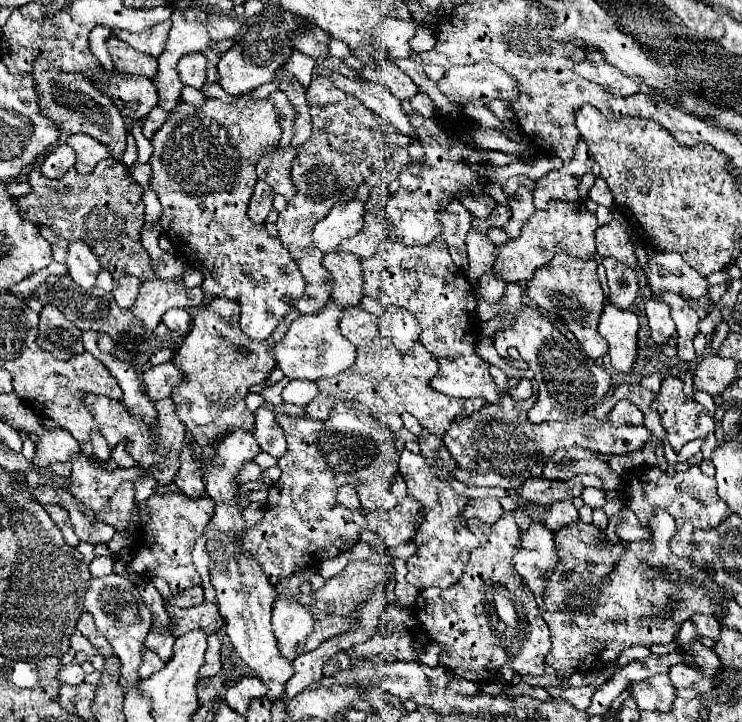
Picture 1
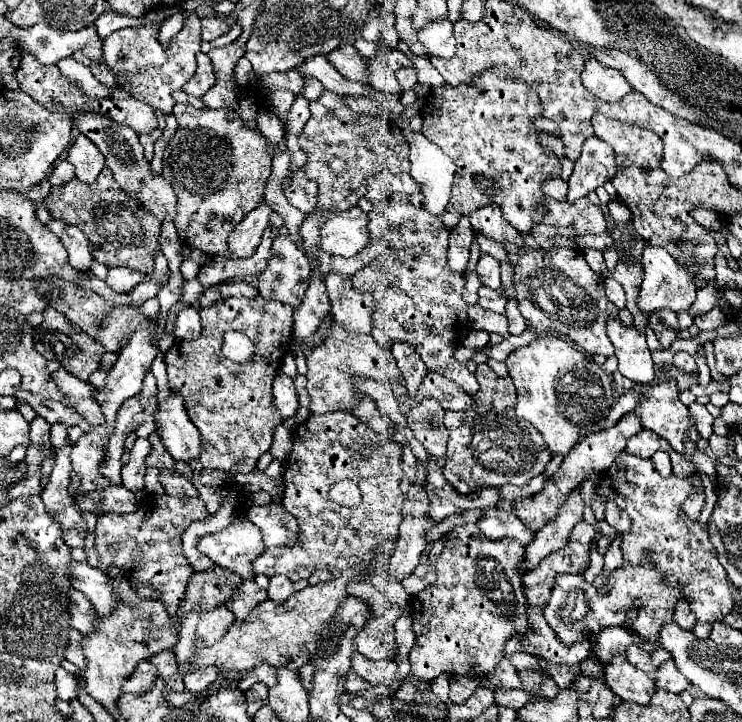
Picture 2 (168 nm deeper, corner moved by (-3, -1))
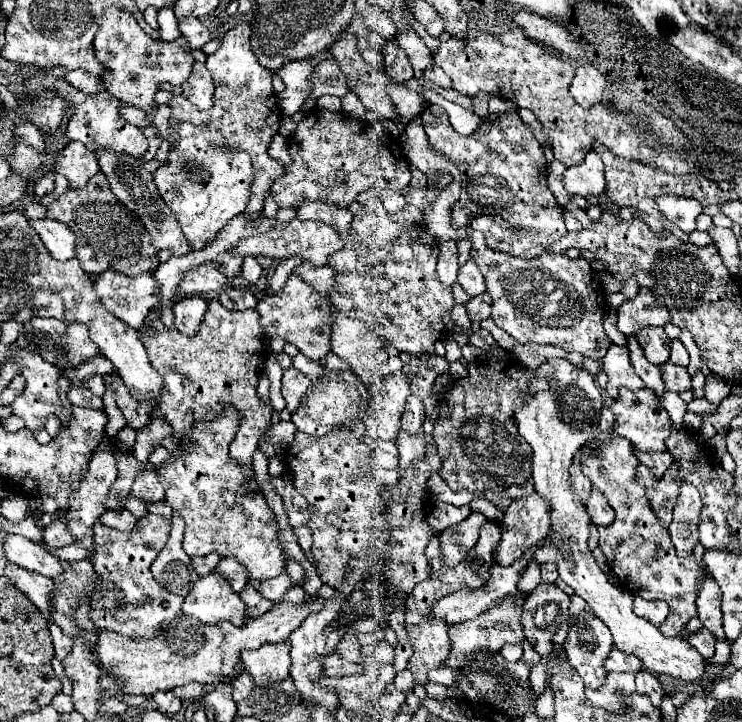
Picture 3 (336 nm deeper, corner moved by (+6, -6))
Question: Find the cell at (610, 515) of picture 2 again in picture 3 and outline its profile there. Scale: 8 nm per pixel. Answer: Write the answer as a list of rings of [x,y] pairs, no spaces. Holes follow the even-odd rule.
[[[592,488],[590,496],[588,496],[588,500],[586,500],[586,510],[588,510],[592,522],[598,524],[598,526],[608,526],[608,524],[614,520],[614,510],[612,510],[612,506],[610,506],[608,500],[604,498],[604,494],[598,492],[598,490],[594,490],[594,488]]]

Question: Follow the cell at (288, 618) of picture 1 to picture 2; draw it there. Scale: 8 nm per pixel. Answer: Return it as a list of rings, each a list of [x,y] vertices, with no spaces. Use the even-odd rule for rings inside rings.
[[[271,577],[271,581],[269,581],[269,589],[267,589],[267,593],[269,593],[269,599],[273,601],[273,603],[277,603],[277,605],[283,605],[293,593],[295,593],[295,587],[293,587],[293,583],[287,579],[287,577]]]

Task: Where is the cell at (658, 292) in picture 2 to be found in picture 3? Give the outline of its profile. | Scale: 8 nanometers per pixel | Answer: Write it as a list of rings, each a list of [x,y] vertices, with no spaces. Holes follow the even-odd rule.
[[[638,290],[638,294],[618,308],[616,328],[628,338],[636,336],[642,328],[664,326],[670,320],[666,306],[662,306],[650,290]]]

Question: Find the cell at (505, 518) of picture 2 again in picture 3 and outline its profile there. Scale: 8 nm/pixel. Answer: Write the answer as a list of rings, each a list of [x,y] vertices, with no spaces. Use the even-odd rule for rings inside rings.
[[[472,512],[466,520],[462,520],[460,524],[446,528],[440,534],[440,546],[442,546],[442,560],[446,566],[458,566],[466,552],[474,546],[474,542],[478,540],[478,530],[482,526],[482,522],[486,522],[486,516],[482,516],[480,512]]]

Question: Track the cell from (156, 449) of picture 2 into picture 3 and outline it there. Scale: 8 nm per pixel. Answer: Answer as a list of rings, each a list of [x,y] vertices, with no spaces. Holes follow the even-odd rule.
[[[156,470],[150,472],[140,472],[132,484],[132,492],[130,496],[142,500],[142,502],[164,502],[164,490],[162,490],[162,482],[158,482],[158,474]]]

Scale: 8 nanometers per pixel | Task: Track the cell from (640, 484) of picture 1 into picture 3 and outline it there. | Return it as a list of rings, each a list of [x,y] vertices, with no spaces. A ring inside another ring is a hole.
[[[612,434],[612,438],[606,444],[598,446],[598,450],[594,452],[586,450],[584,446],[580,452],[580,460],[584,474],[592,480],[592,486],[608,498],[610,506],[616,512],[616,518],[610,526],[596,526],[600,534],[598,546],[606,556],[612,572],[618,576],[620,586],[630,594],[638,594],[646,600],[668,602],[670,614],[666,622],[662,622],[660,632],[666,634],[668,638],[678,636],[680,628],[696,616],[698,584],[702,584],[706,572],[696,564],[692,556],[686,558],[676,556],[668,530],[658,524],[654,512],[646,502],[646,488],[638,486],[634,478],[638,460],[632,454],[632,446],[630,442],[626,442],[626,438]]]

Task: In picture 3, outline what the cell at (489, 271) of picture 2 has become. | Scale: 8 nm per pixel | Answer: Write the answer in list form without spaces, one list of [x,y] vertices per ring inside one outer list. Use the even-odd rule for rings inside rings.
[[[470,258],[466,264],[460,266],[458,270],[458,284],[464,288],[464,292],[468,296],[478,296],[482,292],[486,292],[486,286],[484,286],[484,278],[476,266],[476,262]]]

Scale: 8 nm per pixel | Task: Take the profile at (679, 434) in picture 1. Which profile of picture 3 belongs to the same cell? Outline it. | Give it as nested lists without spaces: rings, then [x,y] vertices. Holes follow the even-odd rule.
[[[620,388],[618,398],[612,402],[610,410],[616,416],[614,432],[620,434],[622,438],[628,438],[634,448],[638,448],[642,452],[664,452],[666,450],[664,440],[670,436],[672,420],[668,416],[668,412],[660,406],[660,402],[652,390],[648,390],[648,388],[644,388],[644,390]]]

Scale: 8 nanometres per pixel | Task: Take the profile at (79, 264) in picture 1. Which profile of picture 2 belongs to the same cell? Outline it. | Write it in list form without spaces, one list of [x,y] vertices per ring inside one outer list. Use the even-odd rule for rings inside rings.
[[[67,225],[63,235],[61,235],[61,243],[65,245],[65,249],[69,253],[71,267],[79,269],[79,271],[89,271],[91,261],[93,261],[89,239],[77,227]]]

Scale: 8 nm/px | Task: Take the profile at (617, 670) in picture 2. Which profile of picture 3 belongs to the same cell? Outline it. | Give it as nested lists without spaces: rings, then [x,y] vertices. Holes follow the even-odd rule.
[[[582,610],[578,616],[568,616],[568,636],[564,640],[564,650],[570,666],[578,672],[578,676],[584,680],[588,688],[596,690],[606,682],[608,672],[604,670],[602,662],[606,660],[606,654],[612,650],[612,634],[596,614]]]

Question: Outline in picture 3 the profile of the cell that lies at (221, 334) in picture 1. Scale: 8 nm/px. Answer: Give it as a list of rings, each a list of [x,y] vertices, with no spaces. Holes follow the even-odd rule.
[[[210,300],[198,334],[184,336],[178,330],[166,328],[160,314],[150,310],[144,320],[144,328],[140,330],[140,338],[148,350],[152,368],[164,380],[158,406],[170,426],[174,426],[174,436],[182,438],[196,420],[216,418],[224,404],[232,404],[242,410],[242,422],[234,442],[230,444],[230,456],[242,464],[250,464],[258,440],[268,430],[274,412],[272,406],[262,402],[256,392],[260,366],[264,366],[268,358],[268,342],[258,322],[258,312],[226,310],[218,300]]]

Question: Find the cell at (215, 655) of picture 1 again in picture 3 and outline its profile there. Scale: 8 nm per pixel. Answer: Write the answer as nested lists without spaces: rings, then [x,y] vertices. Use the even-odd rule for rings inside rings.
[[[190,682],[190,684],[184,684],[184,686],[174,688],[172,692],[174,692],[174,696],[180,698],[182,702],[184,702],[184,700],[194,700],[194,698],[200,698],[200,694],[202,694],[202,684]]]

